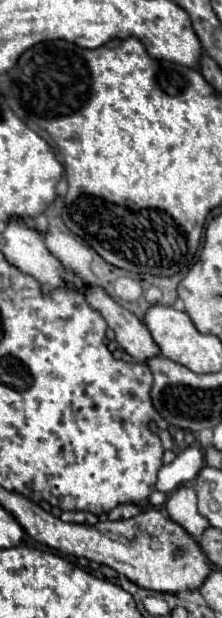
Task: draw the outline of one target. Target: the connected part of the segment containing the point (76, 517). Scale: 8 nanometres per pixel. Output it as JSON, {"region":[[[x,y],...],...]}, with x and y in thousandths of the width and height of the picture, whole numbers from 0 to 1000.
{"region":[[[279,828],[270,835],[288,845],[342,845],[342,848],[432,848],[441,835],[405,828]]]}

